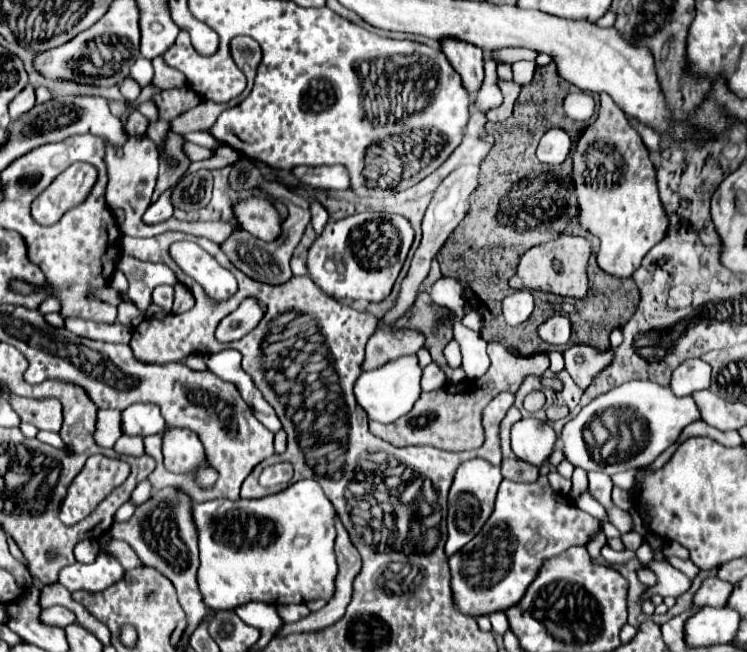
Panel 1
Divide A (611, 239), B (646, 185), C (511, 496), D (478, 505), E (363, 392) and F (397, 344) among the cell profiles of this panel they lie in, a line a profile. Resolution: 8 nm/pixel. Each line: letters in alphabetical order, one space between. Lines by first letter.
A B
C
D
E
F

